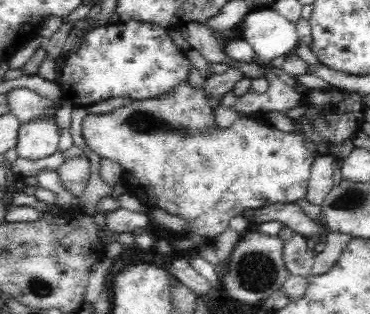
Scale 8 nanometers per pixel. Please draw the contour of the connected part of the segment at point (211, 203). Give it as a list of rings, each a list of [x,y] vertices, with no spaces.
[[[179,82],[179,85],[176,85],[175,89],[171,90],[171,93],[163,94],[161,97],[151,98],[147,101],[131,102],[129,105],[113,109],[111,112],[103,115],[87,115],[81,125],[82,137],[87,147],[97,153],[97,155],[100,155],[101,158],[104,157],[105,159],[111,159],[111,161],[117,161],[117,163],[125,167],[127,191],[135,195],[146,209],[153,210],[159,208],[171,215],[184,217],[188,221],[188,228],[181,235],[197,233],[197,235],[202,235],[208,240],[213,240],[229,226],[229,221],[233,217],[239,215],[245,209],[258,209],[259,207],[273,205],[273,203],[294,203],[299,199],[304,199],[308,189],[310,166],[314,161],[312,152],[305,146],[302,137],[295,135],[295,133],[284,133],[283,131],[273,129],[273,127],[260,120],[262,117],[259,114],[241,114],[239,119],[229,129],[218,129],[215,126],[214,112],[214,105],[208,101],[203,88],[191,89],[189,83]]]

